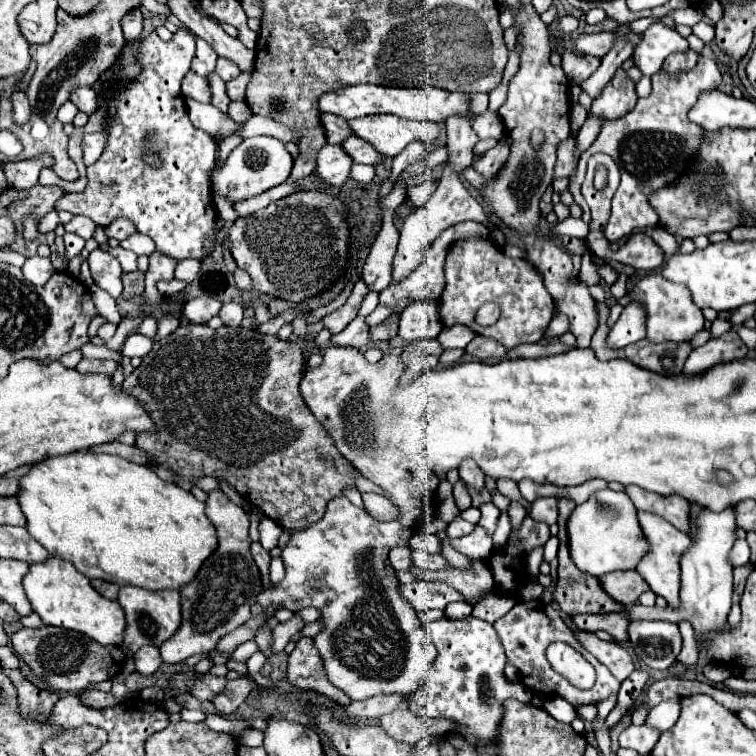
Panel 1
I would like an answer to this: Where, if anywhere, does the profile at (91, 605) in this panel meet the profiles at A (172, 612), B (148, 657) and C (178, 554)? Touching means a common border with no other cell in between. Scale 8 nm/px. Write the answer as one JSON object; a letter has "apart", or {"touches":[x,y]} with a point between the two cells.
{"A":{"touches":[123,618]},"B":"apart","C":{"touches":[72,565]}}

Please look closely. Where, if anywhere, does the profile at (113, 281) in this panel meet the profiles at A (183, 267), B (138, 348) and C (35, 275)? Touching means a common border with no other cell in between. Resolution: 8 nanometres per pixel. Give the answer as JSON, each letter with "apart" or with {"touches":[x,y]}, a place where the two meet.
{"A":"apart","B":"apart","C":"apart"}

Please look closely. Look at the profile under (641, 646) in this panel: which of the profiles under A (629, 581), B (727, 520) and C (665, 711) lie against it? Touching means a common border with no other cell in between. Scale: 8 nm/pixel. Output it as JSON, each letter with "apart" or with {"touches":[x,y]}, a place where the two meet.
{"A":"apart","B":{"touches":[654,620]},"C":"apart"}

